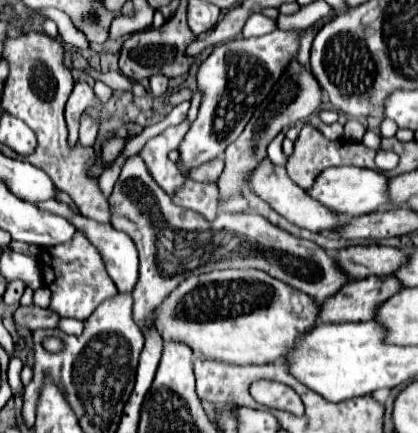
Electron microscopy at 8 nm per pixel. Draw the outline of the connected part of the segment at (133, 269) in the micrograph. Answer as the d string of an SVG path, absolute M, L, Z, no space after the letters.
M61 201L37 203L37 207L43 209L43 211L51 211L51 213L57 213L57 215L69 219L79 231L83 229L83 233L87 235L87 239L93 241L93 245L97 245L97 249L101 251L101 255L103 255L103 259L105 259L107 273L109 273L109 277L113 279L113 283L117 285L119 293L133 293L133 289L135 289L135 285L137 285L137 275L139 275L139 259L137 259L137 249L135 249L135 245L133 245L133 241L131 241L131 237L129 237L127 233L117 231L117 229L113 229L113 227L109 227L109 225L101 225L101 223L97 223L97 221L91 221L91 219L85 219L85 217L81 217L81 215L75 215L75 213L69 209L69 205L61 203Z

